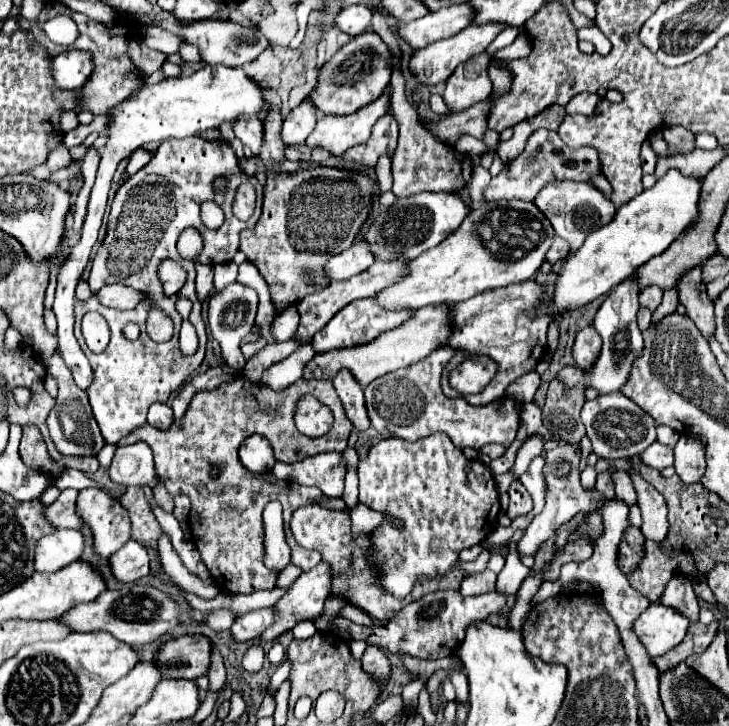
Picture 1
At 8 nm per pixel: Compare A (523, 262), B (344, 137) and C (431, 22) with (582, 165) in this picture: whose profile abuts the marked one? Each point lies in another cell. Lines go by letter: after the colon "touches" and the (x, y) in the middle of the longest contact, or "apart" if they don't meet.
A: touches (510, 199)
B: apart
C: apart

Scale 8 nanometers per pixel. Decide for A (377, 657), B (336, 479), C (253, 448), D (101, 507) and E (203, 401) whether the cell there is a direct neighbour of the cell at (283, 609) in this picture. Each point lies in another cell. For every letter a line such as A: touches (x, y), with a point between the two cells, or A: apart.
A: apart
B: apart
C: apart
D: apart
E: touches (312, 567)

